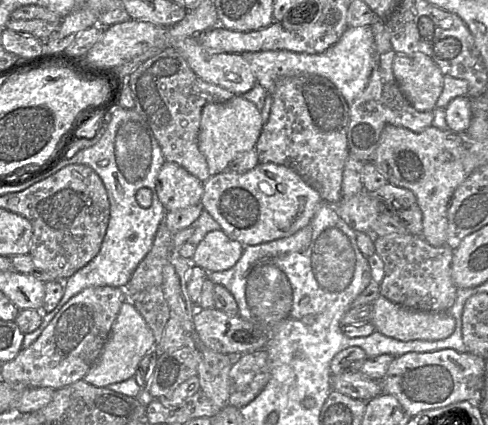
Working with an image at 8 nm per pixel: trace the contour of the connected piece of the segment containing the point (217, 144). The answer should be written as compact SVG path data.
M242 95L224 103L208 103L201 113L198 146L204 155L210 176L225 171L241 153L255 148L264 127L261 110Z

